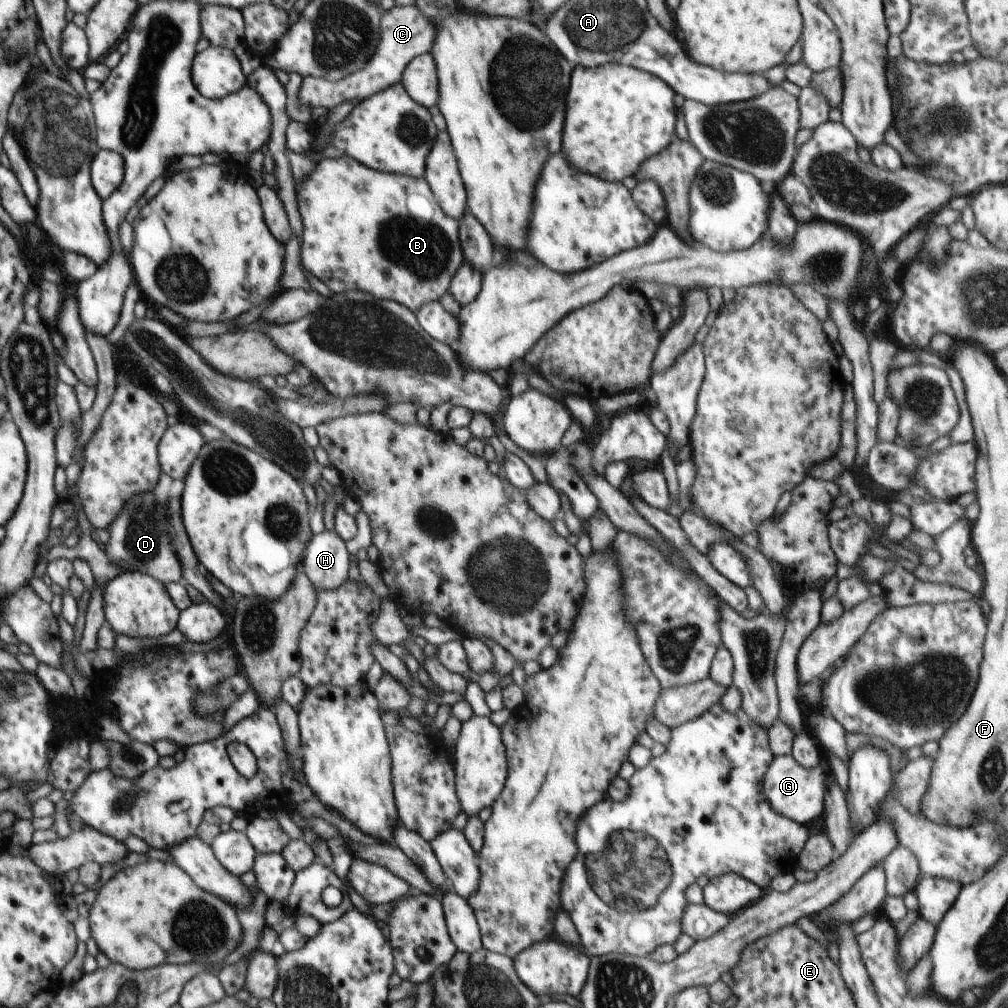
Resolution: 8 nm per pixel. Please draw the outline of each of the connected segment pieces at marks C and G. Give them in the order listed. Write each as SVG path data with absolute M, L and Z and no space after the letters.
M396 5L381 18L381 40L376 52L365 67L339 81L318 77L304 77L300 87L300 102L311 109L324 106L329 110L342 102L367 99L374 93L401 82L408 63L418 55L431 52L436 36L436 25L416 5Z
M792 755L775 756L761 782L763 795L767 803L770 804L777 813L801 825L808 824L808 822L816 820L818 816L822 816L822 813L825 812L824 795L826 794L827 787L825 780L828 778L828 772L824 770L823 765L824 762L816 768L807 769L799 762L796 762L796 759Z

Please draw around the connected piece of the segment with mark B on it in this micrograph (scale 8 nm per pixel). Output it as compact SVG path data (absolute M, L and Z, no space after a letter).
M350 157L337 159L323 158L312 169L310 174L304 177L303 181L294 180L297 194L298 212L302 218L303 240L301 244L301 264L305 266L316 278L319 278L328 286L332 294L343 293L349 290L358 289L370 293L379 299L395 300L407 306L412 312L417 312L426 303L440 300L441 296L449 290L453 274L464 262L465 256L459 239L459 221L448 216L436 200L430 185L425 178L414 178L410 175L388 174L388 172L376 172Z

